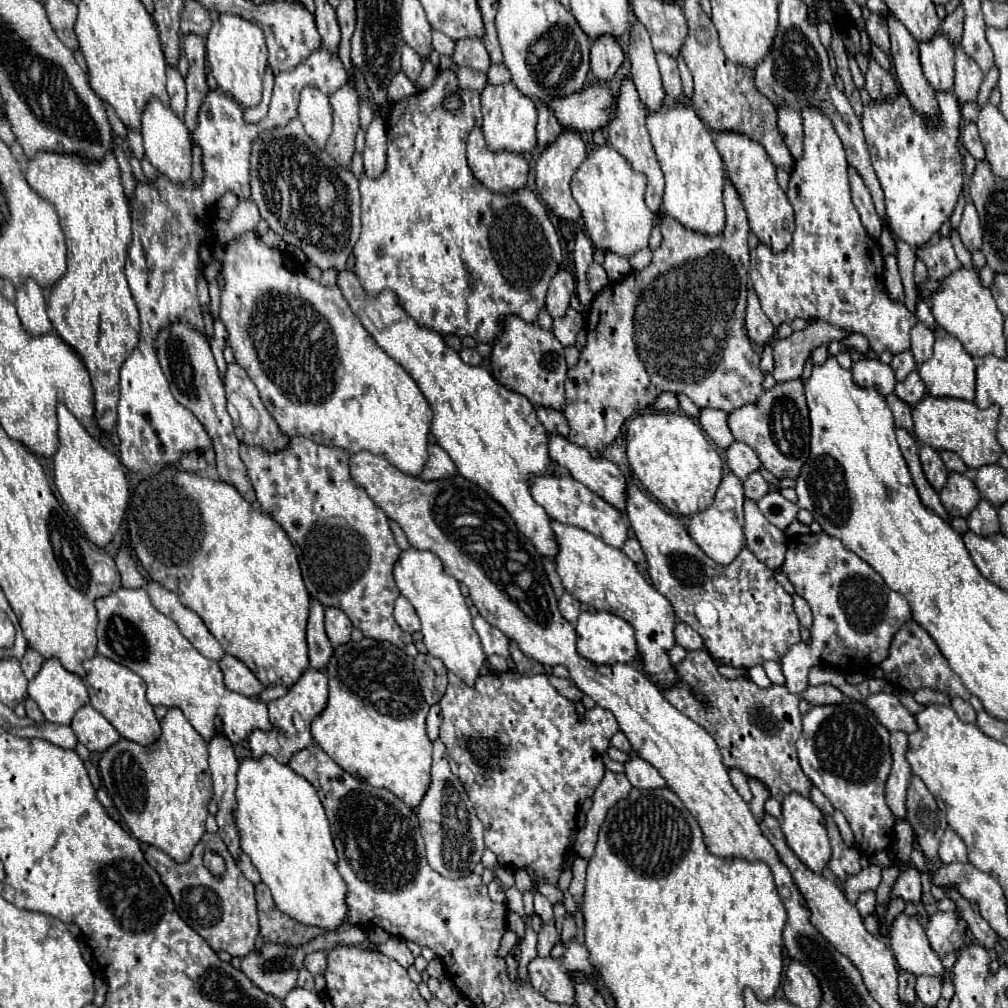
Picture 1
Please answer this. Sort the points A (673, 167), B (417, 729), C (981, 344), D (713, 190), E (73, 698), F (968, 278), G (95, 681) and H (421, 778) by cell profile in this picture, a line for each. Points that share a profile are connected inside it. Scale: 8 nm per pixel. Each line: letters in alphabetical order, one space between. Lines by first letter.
A D
B H
C F
E
G

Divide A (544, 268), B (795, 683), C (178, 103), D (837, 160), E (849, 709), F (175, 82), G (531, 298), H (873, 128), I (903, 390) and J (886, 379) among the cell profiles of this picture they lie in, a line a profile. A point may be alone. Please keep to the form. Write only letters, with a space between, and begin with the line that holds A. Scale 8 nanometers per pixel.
A G
B
C F
D
E
H
I
J

